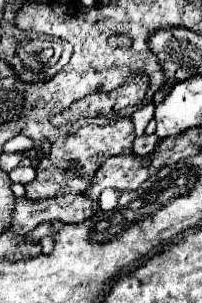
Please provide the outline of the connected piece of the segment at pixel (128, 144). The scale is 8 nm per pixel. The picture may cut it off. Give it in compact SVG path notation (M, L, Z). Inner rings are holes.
M120 118L112 120L106 126L82 126L74 134L68 134L66 138L58 138L54 144L54 152L44 156L38 174L32 182L28 182L26 188L26 198L30 200L40 200L40 198L56 198L64 194L84 194L88 184L92 182L94 172L104 164L106 158L114 154L132 154L132 140L136 134L132 132L132 120L130 118Z

